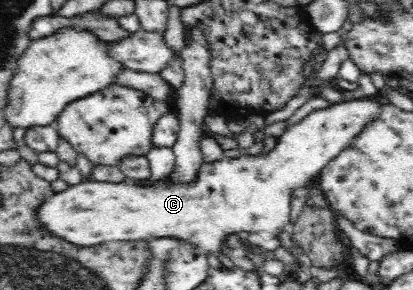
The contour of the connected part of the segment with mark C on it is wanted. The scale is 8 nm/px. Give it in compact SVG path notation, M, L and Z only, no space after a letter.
M357 99L352 101L338 102L336 105L330 105L326 108L322 108L319 111L312 111L308 113L302 121L290 125L282 135L278 136L276 139L276 145L268 151L268 153L256 153L256 155L238 155L238 157L222 159L216 159L212 163L204 163L204 161L197 167L196 179L194 181L182 181L182 183L177 183L177 179L171 179L170 176L162 177L162 179L156 179L156 181L138 181L125 179L124 181L118 181L118 183L109 183L108 181L88 181L78 183L78 185L71 185L66 191L62 193L55 193L52 198L44 201L40 205L38 211L38 218L44 222L44 226L48 230L56 233L56 235L72 241L72 243L78 243L78 245L94 245L102 242L109 241L138 241L146 240L147 242L152 239L177 239L177 241L189 243L197 247L201 251L201 254L214 255L221 262L228 260L228 253L230 249L228 246L234 247L235 240L238 236L248 233L258 233L266 235L267 237L280 237L284 230L289 229L290 223L290 205L292 205L292 192L301 187L310 187L317 183L319 178L319 173L330 163L331 159L336 158L340 155L340 151L344 151L345 147L348 147L352 143L352 139L374 119L380 115L380 104L374 99Z

